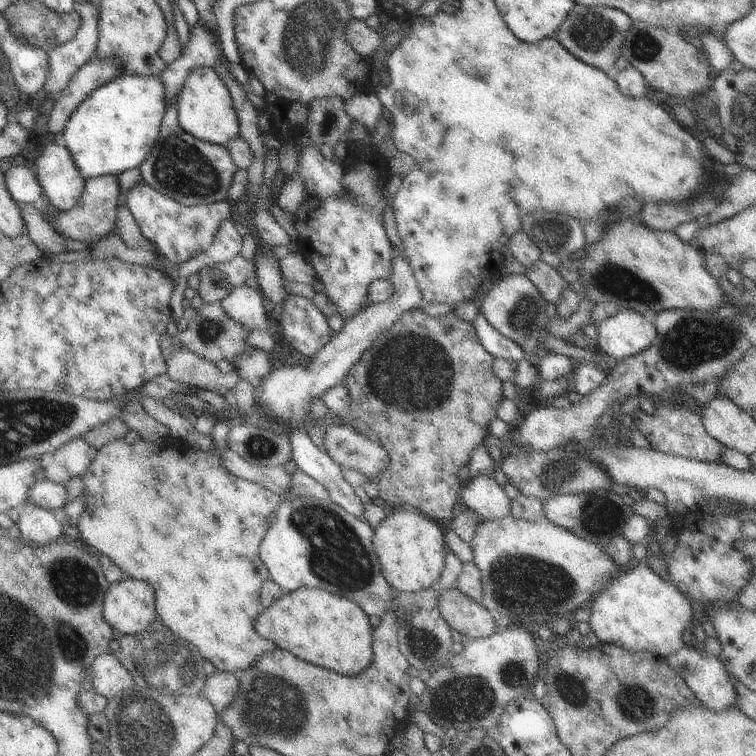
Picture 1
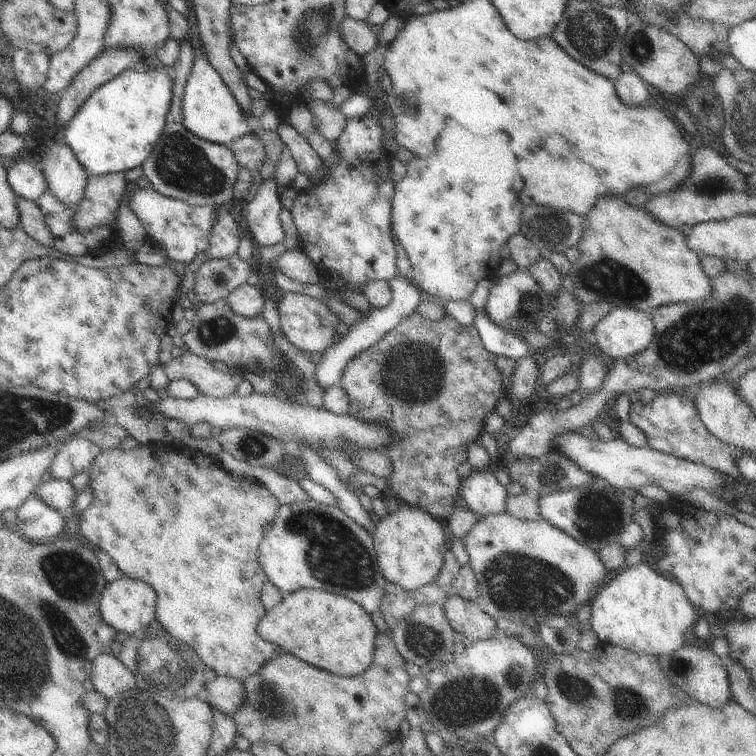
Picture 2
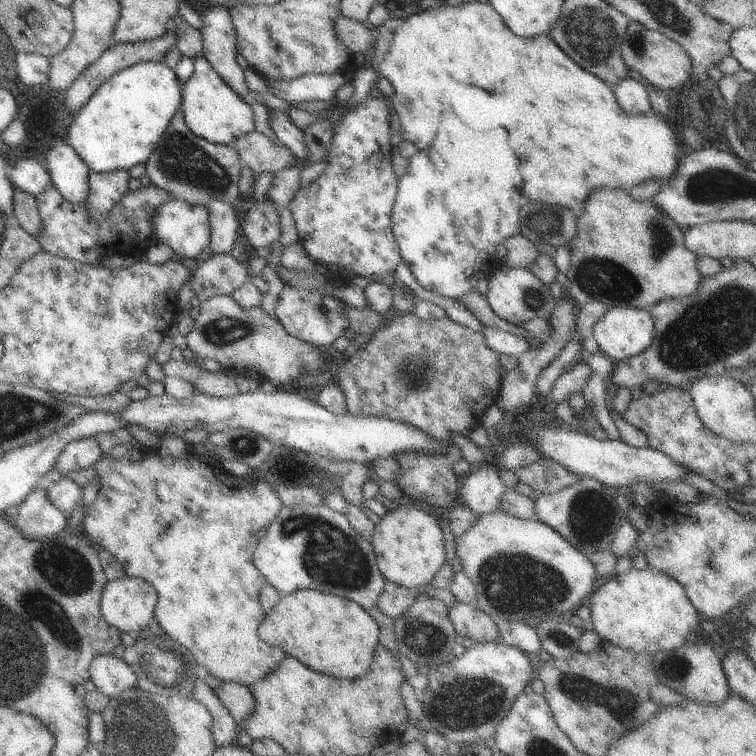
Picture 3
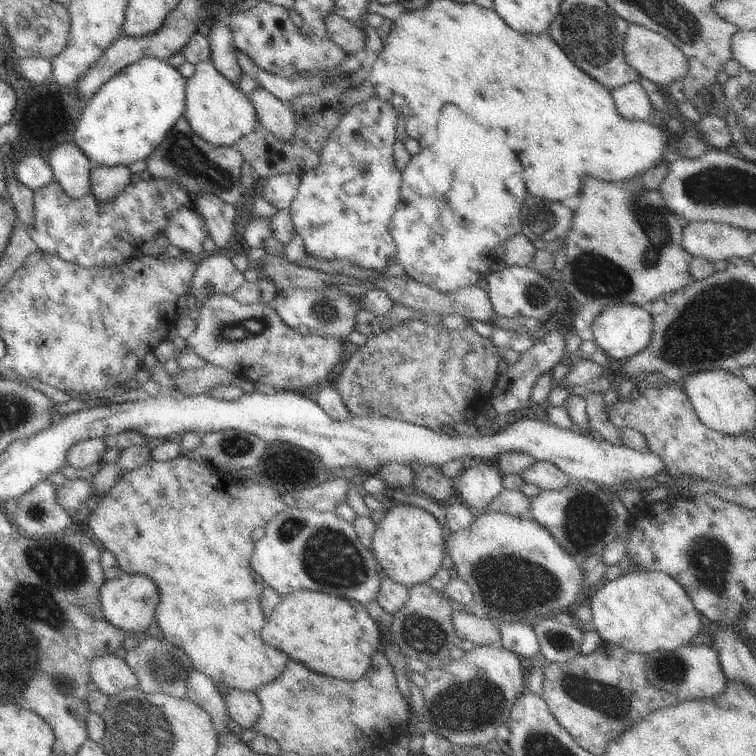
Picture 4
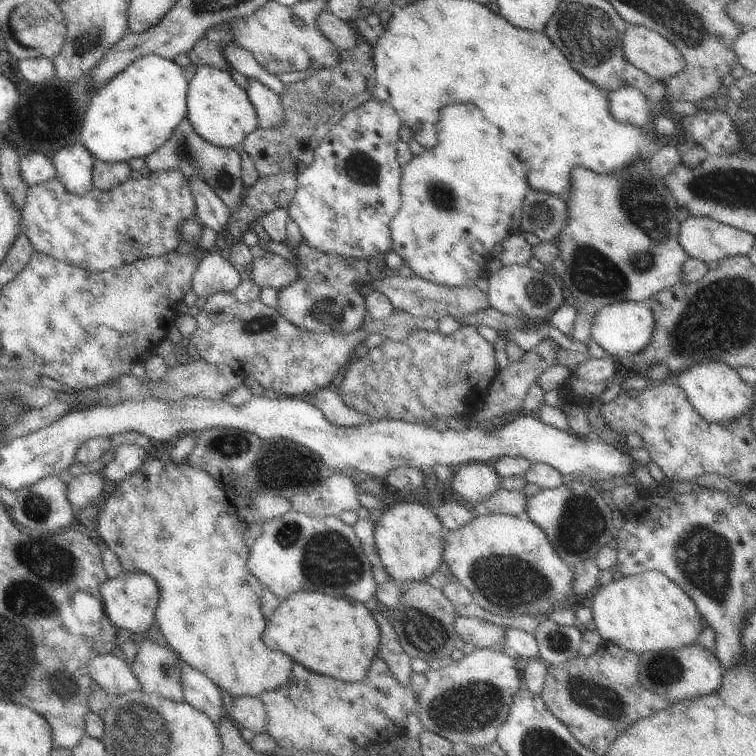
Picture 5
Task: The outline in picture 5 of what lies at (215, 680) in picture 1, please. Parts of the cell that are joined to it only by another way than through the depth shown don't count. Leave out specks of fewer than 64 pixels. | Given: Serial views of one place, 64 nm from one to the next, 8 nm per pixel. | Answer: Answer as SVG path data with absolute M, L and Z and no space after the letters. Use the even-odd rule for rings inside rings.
M238 697L227 715L240 728L248 728L255 734L267 732L267 708L260 697Z

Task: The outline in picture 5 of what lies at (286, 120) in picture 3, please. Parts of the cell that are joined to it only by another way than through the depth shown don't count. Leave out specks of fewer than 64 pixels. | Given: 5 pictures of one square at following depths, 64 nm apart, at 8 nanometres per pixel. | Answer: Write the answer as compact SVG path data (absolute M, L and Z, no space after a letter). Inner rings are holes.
M254 77L247 78L247 84L245 91L256 109L259 126L265 129L278 126L285 119L279 94Z

